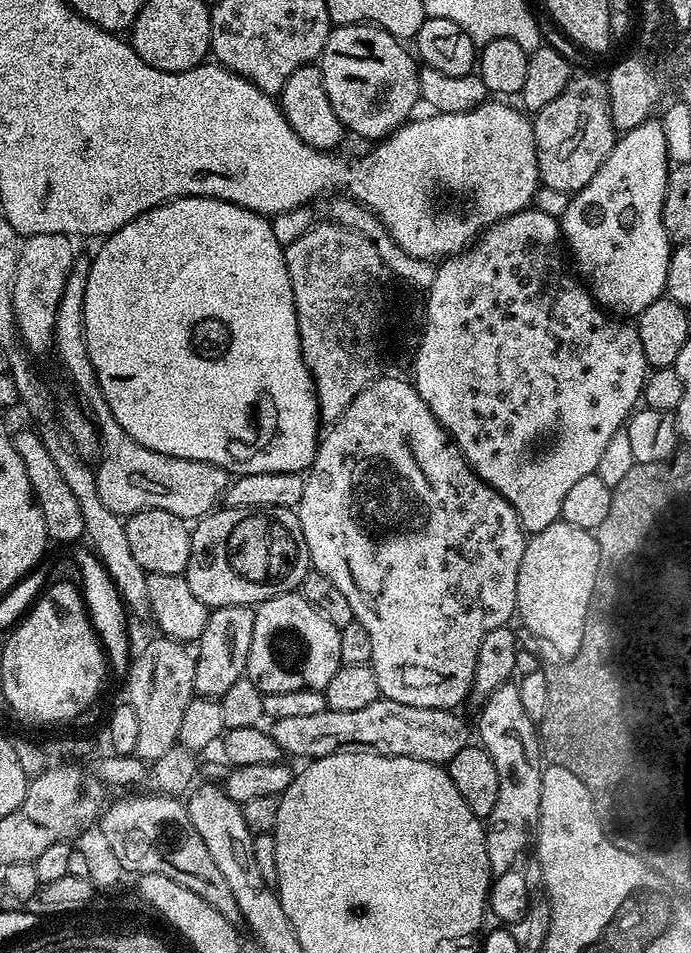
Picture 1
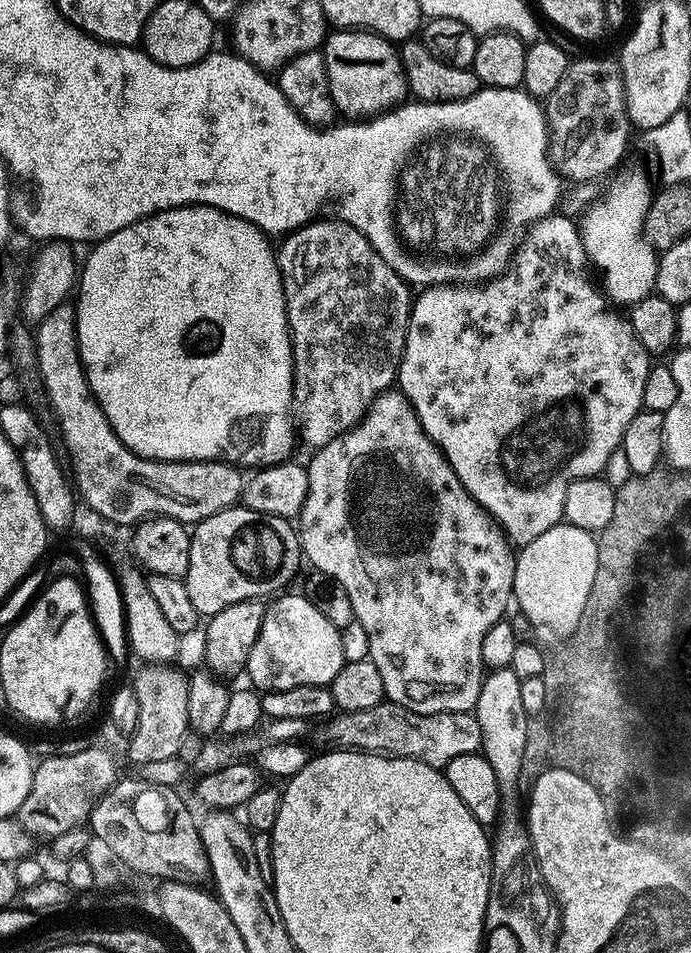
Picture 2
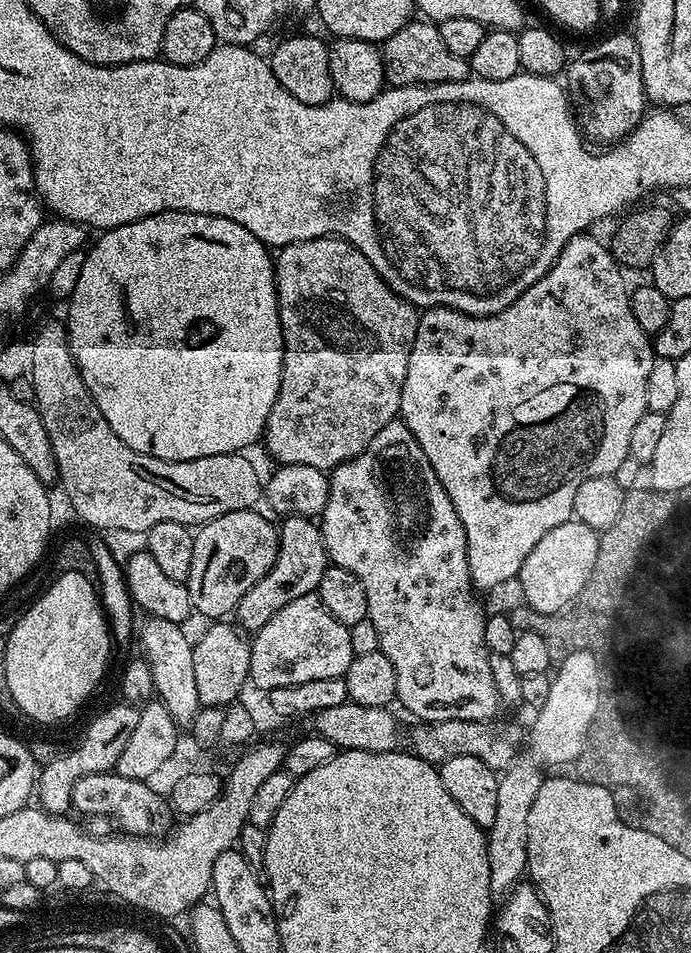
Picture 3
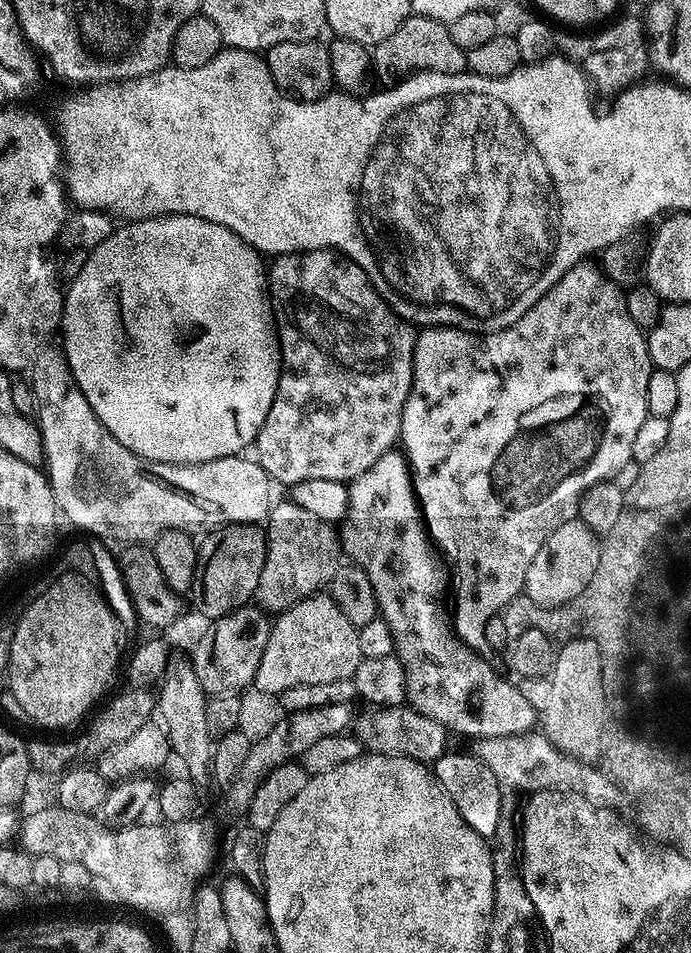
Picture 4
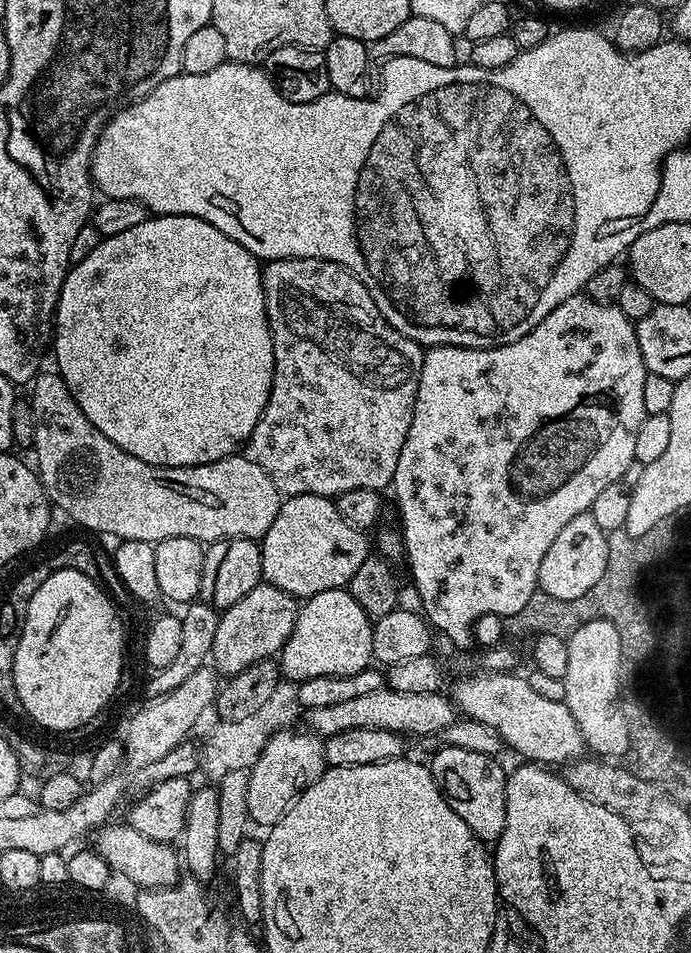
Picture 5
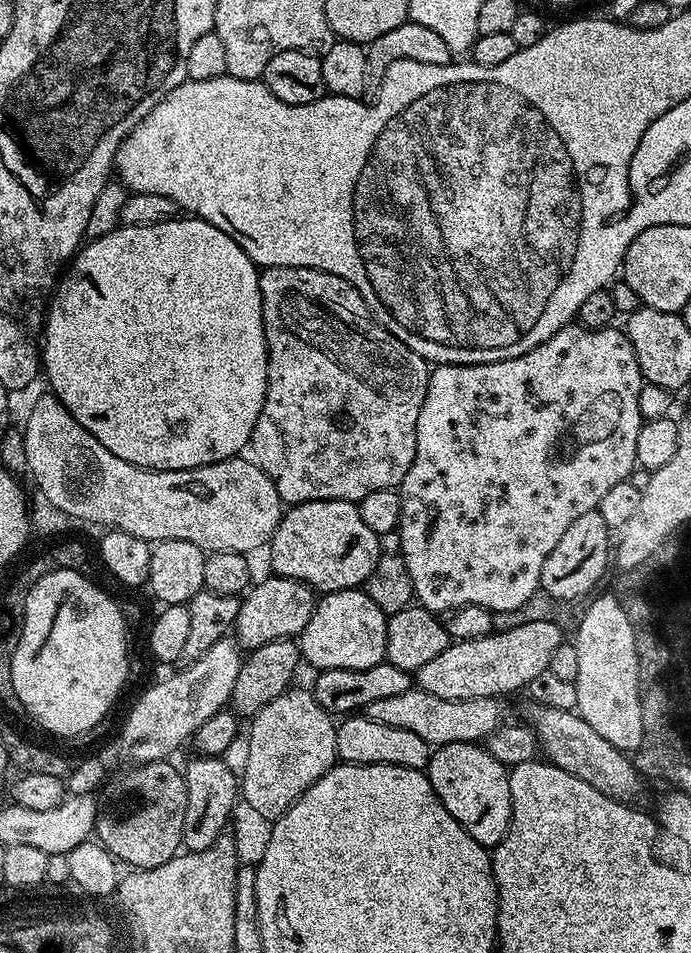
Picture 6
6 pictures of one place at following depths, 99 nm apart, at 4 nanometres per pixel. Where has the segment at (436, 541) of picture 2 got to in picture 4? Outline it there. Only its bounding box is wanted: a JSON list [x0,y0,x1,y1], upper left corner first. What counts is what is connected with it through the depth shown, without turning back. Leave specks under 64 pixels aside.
[342,451,537,738]

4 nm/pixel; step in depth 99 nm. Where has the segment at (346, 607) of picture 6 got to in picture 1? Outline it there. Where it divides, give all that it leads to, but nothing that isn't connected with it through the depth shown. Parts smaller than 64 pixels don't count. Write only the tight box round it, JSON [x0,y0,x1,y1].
[247,592,341,694]

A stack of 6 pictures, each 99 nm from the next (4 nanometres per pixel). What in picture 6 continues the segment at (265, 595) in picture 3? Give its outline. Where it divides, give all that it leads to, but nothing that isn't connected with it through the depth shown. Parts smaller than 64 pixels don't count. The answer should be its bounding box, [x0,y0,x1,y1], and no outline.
[266,500,382,594]

